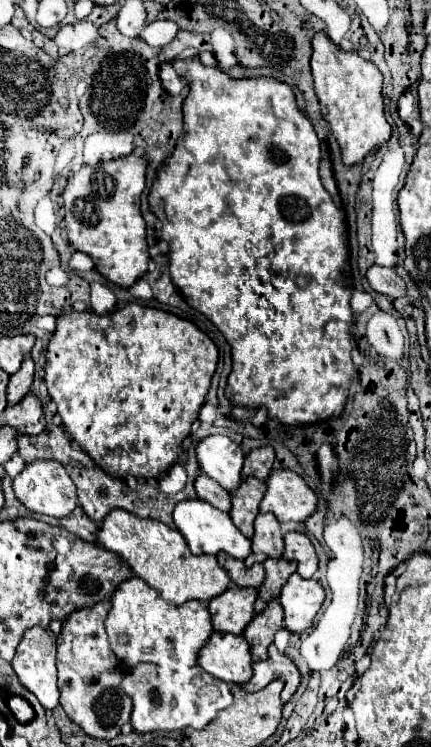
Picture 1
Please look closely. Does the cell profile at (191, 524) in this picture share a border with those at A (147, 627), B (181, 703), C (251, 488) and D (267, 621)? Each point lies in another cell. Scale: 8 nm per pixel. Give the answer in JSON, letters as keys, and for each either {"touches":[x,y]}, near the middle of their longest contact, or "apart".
{"A":"apart","B":"apart","C":{"touches":[237,528]},"D":"apart"}

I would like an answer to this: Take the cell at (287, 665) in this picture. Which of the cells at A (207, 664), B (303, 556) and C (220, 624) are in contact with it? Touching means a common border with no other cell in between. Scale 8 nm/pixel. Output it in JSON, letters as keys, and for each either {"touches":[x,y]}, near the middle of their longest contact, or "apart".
{"A":{"touches":[251,674]},"B":"apart","C":"apart"}

